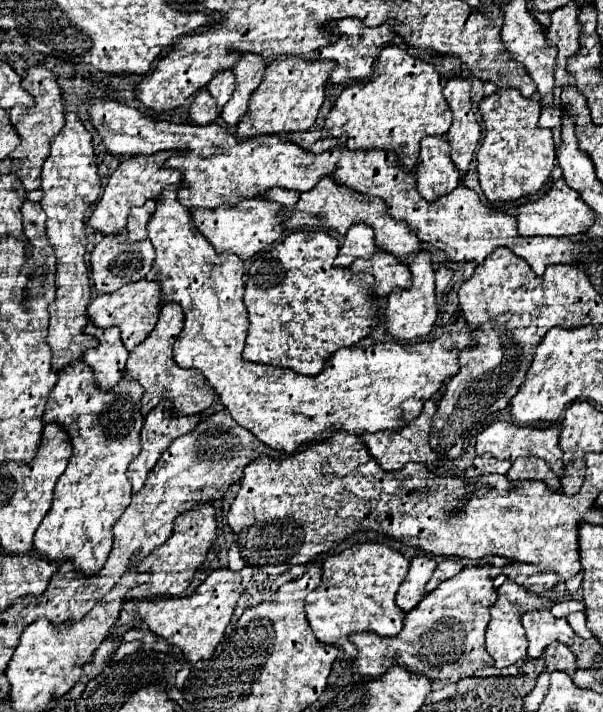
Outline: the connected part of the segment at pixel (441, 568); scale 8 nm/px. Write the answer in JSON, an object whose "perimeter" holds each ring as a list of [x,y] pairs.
{"perimeter":[[[444,559],[442,563],[438,563],[438,567],[432,573],[432,579],[426,583],[426,591],[434,591],[442,581],[452,579],[454,575],[458,575],[462,571],[462,563],[460,561],[452,561],[452,559]]]}

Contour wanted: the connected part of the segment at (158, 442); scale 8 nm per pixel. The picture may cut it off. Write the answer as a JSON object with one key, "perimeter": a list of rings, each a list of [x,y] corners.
{"perimeter":[[[160,401],[148,415],[142,427],[142,451],[128,467],[128,479],[132,491],[140,491],[146,475],[156,465],[160,455],[170,447],[176,437],[190,433],[200,421],[200,415],[176,415],[172,411],[172,401]]]}

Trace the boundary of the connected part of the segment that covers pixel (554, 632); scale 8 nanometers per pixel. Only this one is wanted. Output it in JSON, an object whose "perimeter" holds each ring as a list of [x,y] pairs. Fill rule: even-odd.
{"perimeter":[[[542,609],[538,613],[522,615],[522,625],[524,625],[526,637],[530,641],[528,657],[538,659],[550,643],[560,641],[560,639],[564,645],[568,645],[574,651],[576,635],[566,618],[556,618],[548,609]]]}

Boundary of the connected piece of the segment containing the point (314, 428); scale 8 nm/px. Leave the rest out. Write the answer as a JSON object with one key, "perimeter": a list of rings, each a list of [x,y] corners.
{"perimeter":[[[168,185],[156,199],[156,211],[148,223],[148,237],[156,249],[156,261],[146,279],[156,281],[162,289],[172,289],[168,301],[182,305],[186,315],[180,337],[174,345],[174,361],[184,369],[198,369],[216,389],[220,403],[228,413],[250,433],[254,433],[268,447],[282,453],[296,453],[300,447],[318,441],[318,433],[324,431],[346,431],[354,435],[376,433],[376,431],[400,431],[408,421],[416,419],[424,403],[452,377],[458,373],[458,353],[470,345],[476,345],[470,337],[472,329],[462,325],[458,333],[444,333],[432,341],[416,343],[374,343],[362,347],[338,349],[324,371],[318,377],[304,377],[292,369],[252,365],[242,359],[244,339],[248,331],[248,313],[242,303],[244,295],[244,261],[232,251],[216,253],[212,243],[196,229],[192,213],[188,207],[180,205],[176,193],[182,185]]]}

